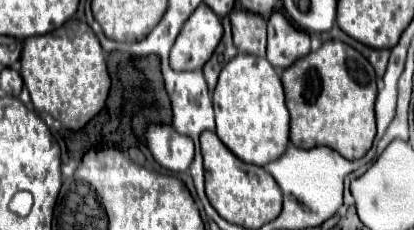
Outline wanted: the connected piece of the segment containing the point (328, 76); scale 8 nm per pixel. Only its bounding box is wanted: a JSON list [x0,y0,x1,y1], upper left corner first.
[281,41,377,159]

